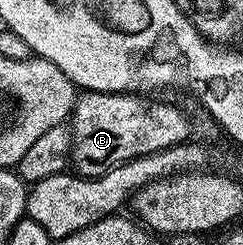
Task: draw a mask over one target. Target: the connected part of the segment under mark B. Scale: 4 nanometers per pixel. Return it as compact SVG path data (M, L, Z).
M89 91L75 101L71 123L75 136L73 167L84 177L98 177L130 159L169 149L192 138L191 123L179 107L143 93Z

